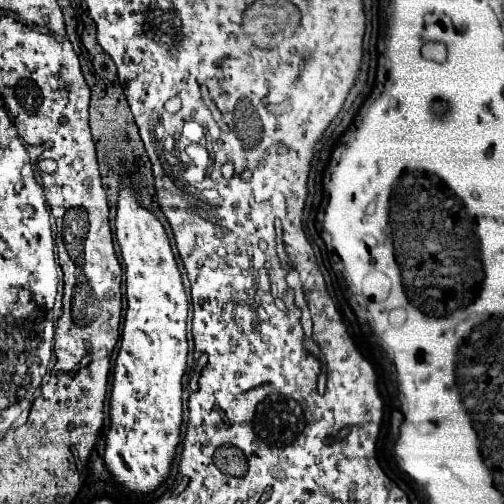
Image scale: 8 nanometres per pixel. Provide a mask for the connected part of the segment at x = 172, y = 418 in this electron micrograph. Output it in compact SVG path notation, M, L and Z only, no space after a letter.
M127 174L121 176L121 194L117 202L117 218L115 218L115 236L121 248L123 264L127 280L127 314L121 334L121 348L115 362L113 374L113 390L111 390L111 428L107 432L105 446L105 464L109 466L115 480L129 492L147 494L155 490L167 476L169 466L175 456L175 448L179 444L181 432L181 376L187 368L187 296L181 282L181 274L175 262L175 256L169 246L169 238L161 222L145 210L133 196L129 188Z

